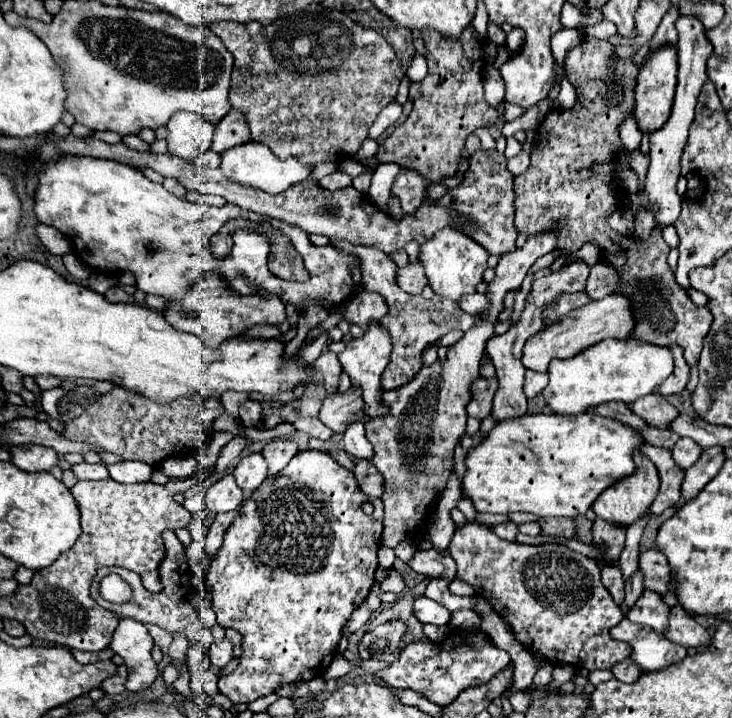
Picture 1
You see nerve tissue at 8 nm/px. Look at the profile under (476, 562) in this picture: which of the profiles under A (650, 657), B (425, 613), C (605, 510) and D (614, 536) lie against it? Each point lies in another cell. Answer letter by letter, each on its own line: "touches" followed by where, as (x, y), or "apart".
A: touches (619, 640)
B: apart
C: apart
D: touches (597, 565)

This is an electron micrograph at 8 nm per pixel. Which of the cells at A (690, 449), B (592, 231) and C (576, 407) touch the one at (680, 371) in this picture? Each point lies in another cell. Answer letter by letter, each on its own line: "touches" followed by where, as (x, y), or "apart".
A: apart
B: touches (682, 353)
C: touches (672, 368)

